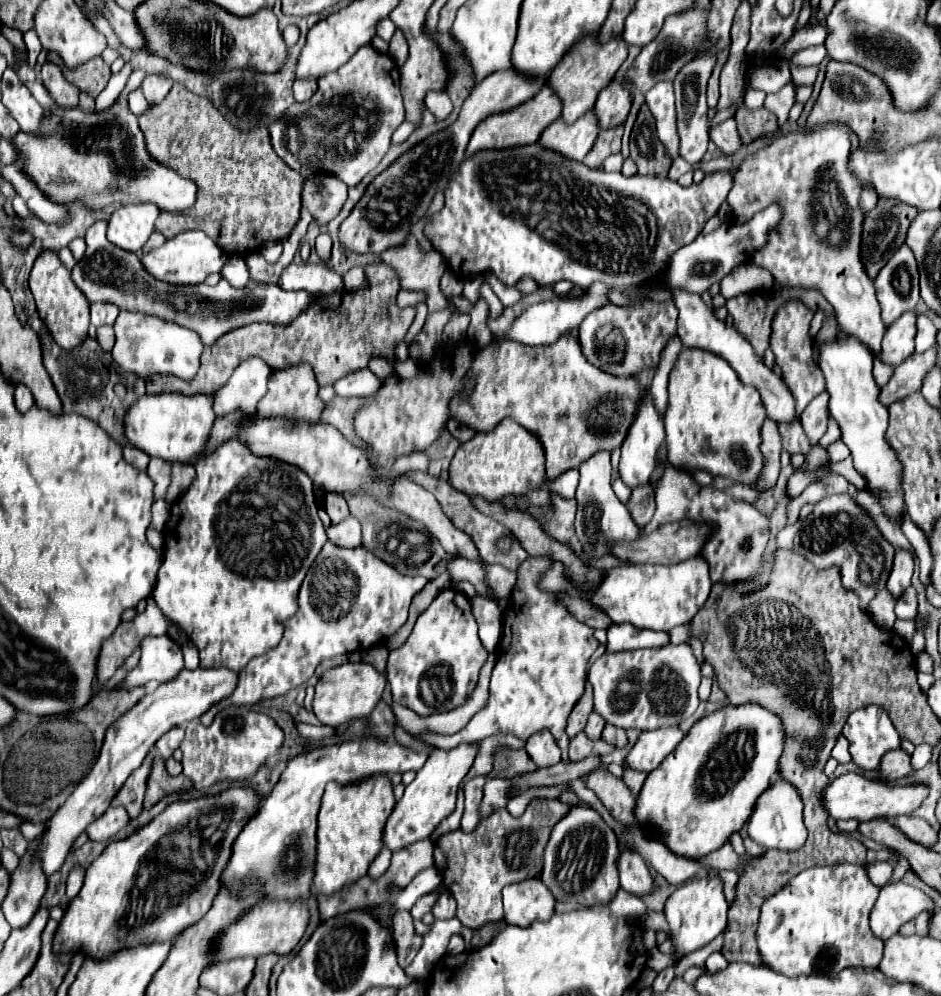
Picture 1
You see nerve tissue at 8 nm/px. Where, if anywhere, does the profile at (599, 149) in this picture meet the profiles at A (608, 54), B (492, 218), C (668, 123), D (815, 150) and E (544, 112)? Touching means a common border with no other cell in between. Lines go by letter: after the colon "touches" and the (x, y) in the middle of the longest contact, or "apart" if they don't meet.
A: apart
B: touches (590, 167)
C: apart
D: apart
E: apart

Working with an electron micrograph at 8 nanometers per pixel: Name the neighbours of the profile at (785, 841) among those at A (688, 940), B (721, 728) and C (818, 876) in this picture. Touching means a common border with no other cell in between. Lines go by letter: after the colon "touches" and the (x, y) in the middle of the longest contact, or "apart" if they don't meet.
A: apart
B: touches (757, 797)
C: apart

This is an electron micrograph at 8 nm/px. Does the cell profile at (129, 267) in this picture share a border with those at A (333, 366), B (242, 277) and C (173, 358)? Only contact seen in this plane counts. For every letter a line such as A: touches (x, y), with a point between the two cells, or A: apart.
A: touches (262, 321)
B: touches (234, 286)
C: touches (167, 319)

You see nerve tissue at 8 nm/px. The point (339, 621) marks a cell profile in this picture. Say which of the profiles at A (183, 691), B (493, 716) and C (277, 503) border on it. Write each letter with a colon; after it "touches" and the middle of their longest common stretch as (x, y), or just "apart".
A: touches (223, 698)
B: apart
C: touches (292, 615)

